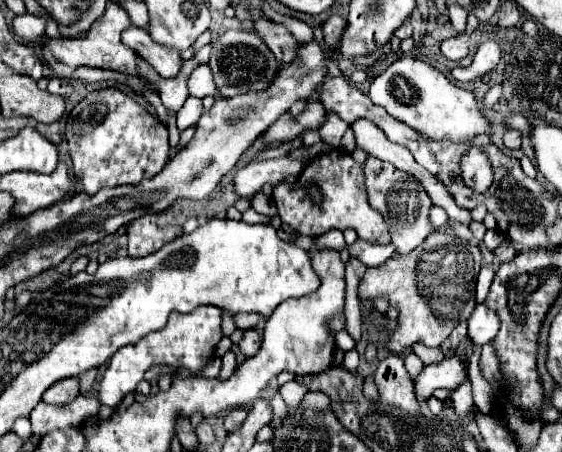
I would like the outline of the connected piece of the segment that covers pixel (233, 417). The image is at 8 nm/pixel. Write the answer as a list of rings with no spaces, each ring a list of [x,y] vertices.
[[[241,407],[234,408],[233,411],[231,411],[231,413],[227,413],[227,417],[225,417],[225,429],[227,429],[227,431],[237,429],[246,417],[247,411],[245,409]]]

